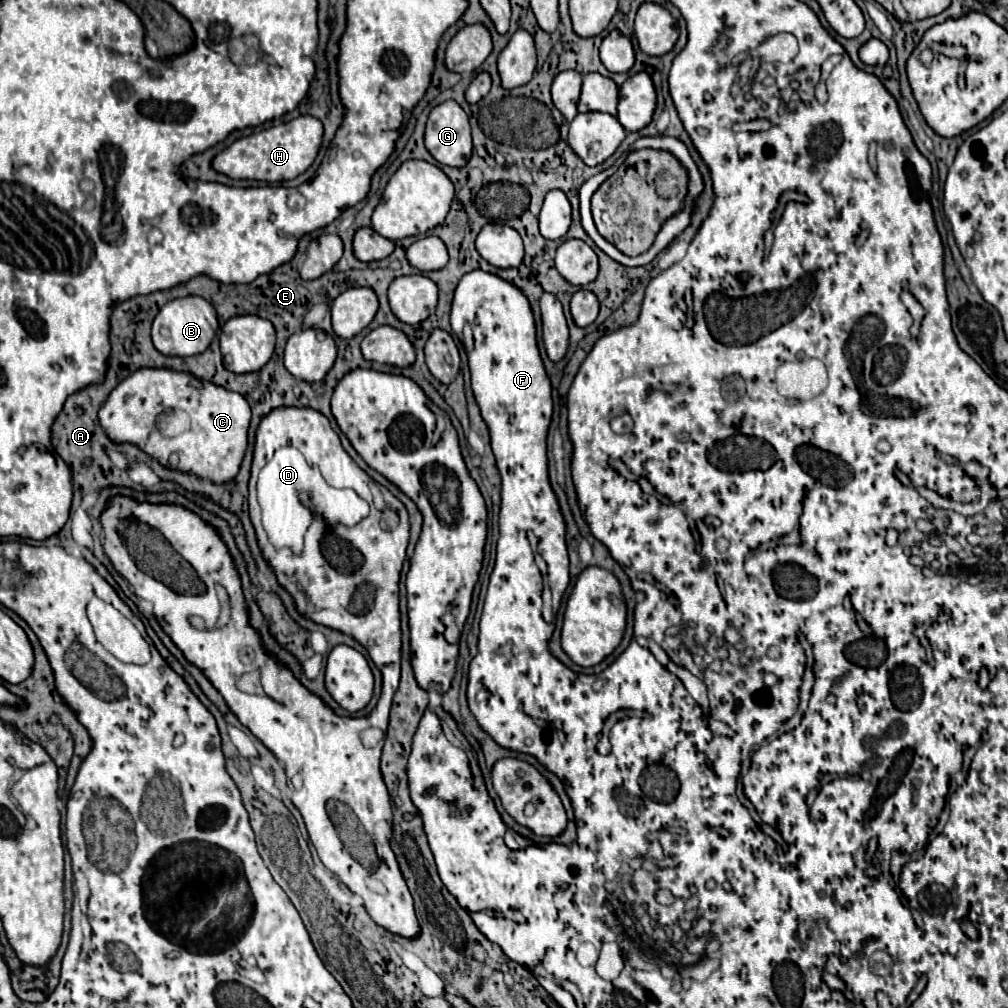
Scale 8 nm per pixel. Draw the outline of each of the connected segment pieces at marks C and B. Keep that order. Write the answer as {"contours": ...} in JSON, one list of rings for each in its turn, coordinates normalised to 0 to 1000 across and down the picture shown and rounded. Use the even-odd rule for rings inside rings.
{"contours":[[[[137,366],[117,380],[99,404],[99,422],[113,439],[133,439],[145,451],[183,469],[196,471],[210,479],[226,479],[236,467],[246,441],[248,406],[238,390],[226,390],[188,370],[171,366]],[[179,406],[188,414],[188,424],[175,434],[163,434],[155,422],[159,410]]],[[[183,295],[173,297],[159,307],[159,311],[151,320],[151,338],[161,352],[188,354],[202,350],[210,340],[214,328],[216,328],[216,316],[210,303],[200,295]]]]}

